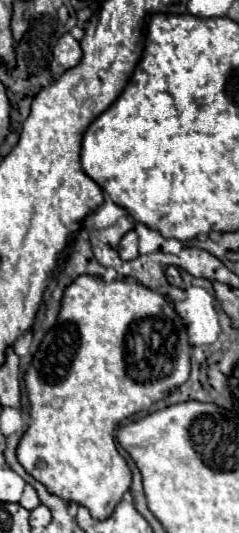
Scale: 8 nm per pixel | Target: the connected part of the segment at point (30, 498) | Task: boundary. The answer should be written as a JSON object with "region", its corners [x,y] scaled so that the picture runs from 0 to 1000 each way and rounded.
{"region":[[[105,912],[79,946],[88,946],[105,957],[138,957],[138,953],[155,953],[155,949],[172,946],[172,938],[155,934],[155,923],[138,919],[138,912]]]}

